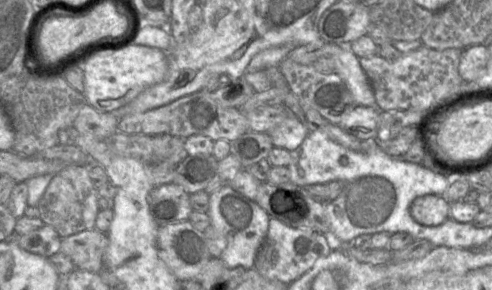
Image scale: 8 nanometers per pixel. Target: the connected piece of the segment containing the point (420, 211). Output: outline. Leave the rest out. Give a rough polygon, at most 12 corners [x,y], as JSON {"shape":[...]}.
{"shape":[[444,196],[413,200],[410,214],[421,225],[438,226],[450,218]]}

